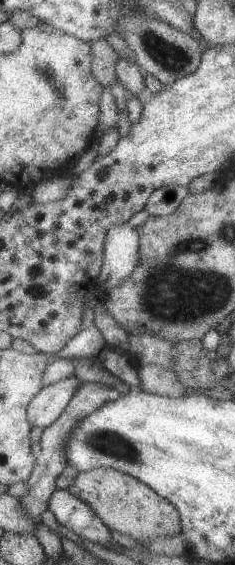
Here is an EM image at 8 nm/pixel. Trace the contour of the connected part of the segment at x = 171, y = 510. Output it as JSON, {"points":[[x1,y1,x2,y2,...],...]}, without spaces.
{"points":[[102,466,85,472,76,472,72,485,66,489,76,499,81,499,110,532,128,535,134,541,142,541,159,535,173,536,181,533,176,508,166,502,147,485,125,473]]}

